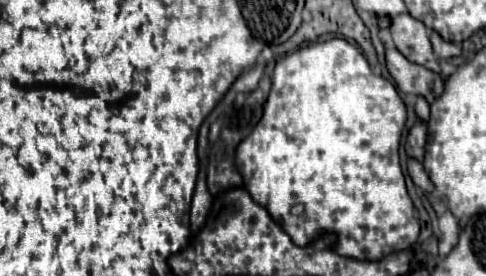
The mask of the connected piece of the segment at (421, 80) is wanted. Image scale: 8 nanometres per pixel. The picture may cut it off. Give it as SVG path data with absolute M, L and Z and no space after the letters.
M395 47L385 49L385 59L387 59L387 69L395 79L399 91L425 95L427 101L433 101L437 95L443 93L443 81L437 73L417 63L411 63Z

